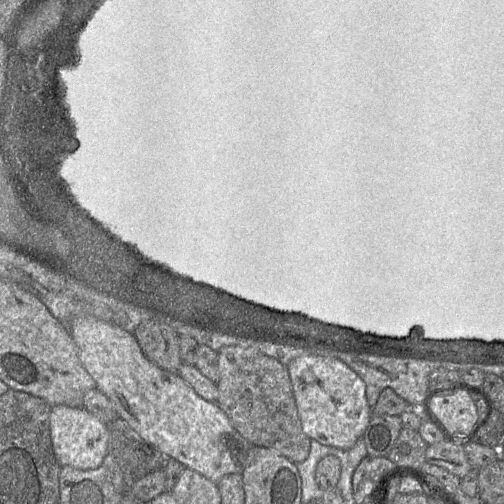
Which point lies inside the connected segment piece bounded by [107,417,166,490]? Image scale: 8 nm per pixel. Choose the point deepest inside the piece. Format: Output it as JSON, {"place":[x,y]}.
{"place":[136,457]}

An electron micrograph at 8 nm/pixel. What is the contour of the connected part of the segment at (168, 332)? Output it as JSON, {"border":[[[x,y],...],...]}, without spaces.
{"border":[[[153,316],[138,325],[133,333],[143,354],[160,368],[178,373],[183,363],[179,339],[164,316]]]}

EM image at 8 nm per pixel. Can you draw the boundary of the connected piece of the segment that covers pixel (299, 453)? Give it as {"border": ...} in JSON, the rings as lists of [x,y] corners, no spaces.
{"border":[[[223,346],[217,351],[219,379],[216,403],[226,413],[232,426],[253,446],[271,448],[293,463],[304,461],[310,451],[310,438],[303,432],[291,388],[287,366],[253,348]]]}

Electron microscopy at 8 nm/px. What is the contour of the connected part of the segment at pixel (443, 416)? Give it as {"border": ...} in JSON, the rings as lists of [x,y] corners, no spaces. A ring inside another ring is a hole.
{"border":[[[463,390],[434,397],[430,407],[446,429],[453,433],[469,432],[478,418],[474,402]]]}

